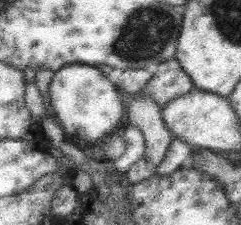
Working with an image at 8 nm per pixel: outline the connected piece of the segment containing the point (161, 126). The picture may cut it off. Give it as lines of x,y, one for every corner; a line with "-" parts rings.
148,95
128,98
128,110
125,112
125,124
138,128
146,140
144,157
130,167
121,179
126,185
133,186
156,174
173,135
163,121
162,107

